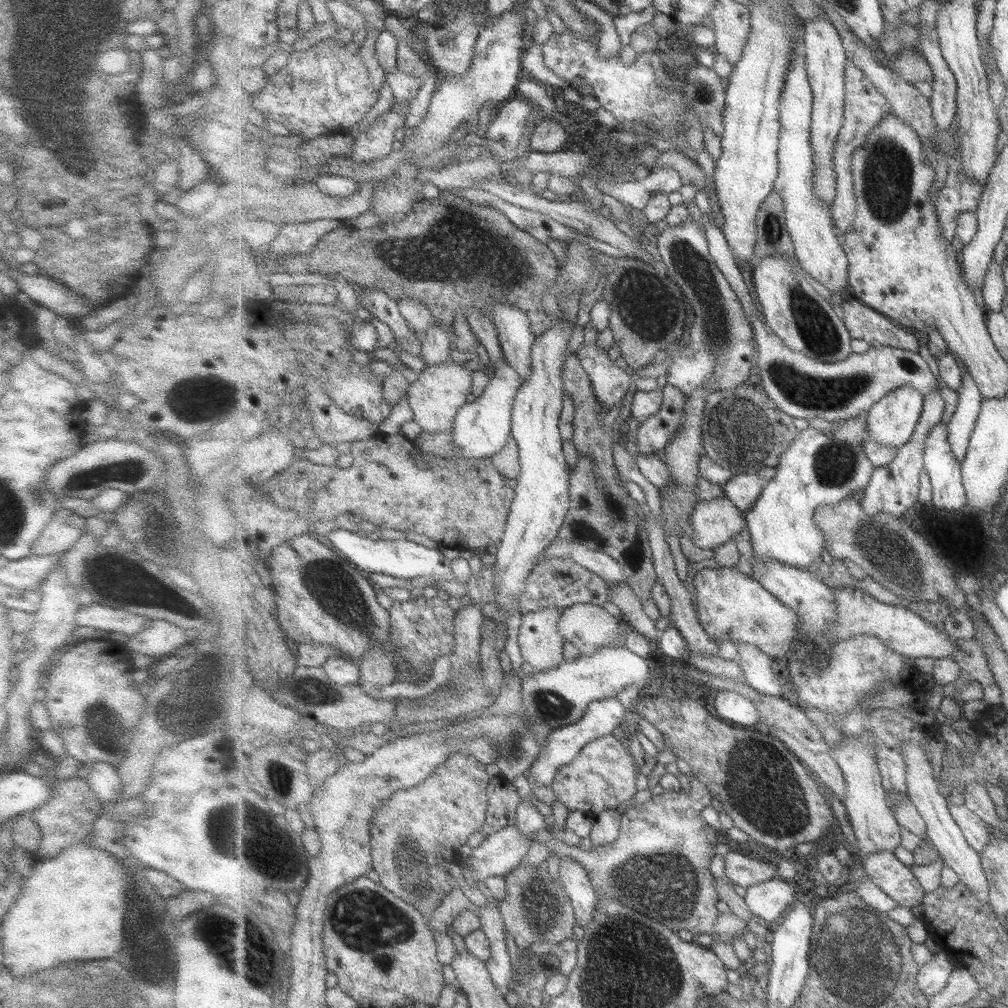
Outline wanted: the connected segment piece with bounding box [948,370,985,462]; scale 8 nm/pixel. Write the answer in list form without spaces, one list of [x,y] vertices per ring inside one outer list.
[[[966,370],[965,380],[957,393],[958,404],[948,423],[948,429],[954,455],[963,462],[985,398],[969,370]]]

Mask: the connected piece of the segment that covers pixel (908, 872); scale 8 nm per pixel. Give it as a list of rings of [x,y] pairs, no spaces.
[[[889,851],[875,852],[875,854],[864,858],[860,863],[864,866],[866,875],[875,889],[886,892],[901,907],[909,907],[918,911],[928,892],[925,892],[925,889],[921,886],[909,865],[903,864],[893,852]]]

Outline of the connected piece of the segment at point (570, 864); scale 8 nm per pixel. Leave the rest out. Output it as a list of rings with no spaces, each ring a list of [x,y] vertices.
[[[563,859],[559,864],[559,875],[567,896],[572,900],[579,928],[584,928],[596,918],[599,904],[598,892],[592,885],[589,872],[575,859]]]

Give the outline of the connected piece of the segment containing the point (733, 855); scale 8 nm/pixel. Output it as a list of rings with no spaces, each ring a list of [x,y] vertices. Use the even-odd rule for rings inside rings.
[[[729,852],[725,856],[725,876],[735,885],[748,889],[756,884],[767,882],[779,876],[776,865],[770,861],[753,860],[737,852]]]

